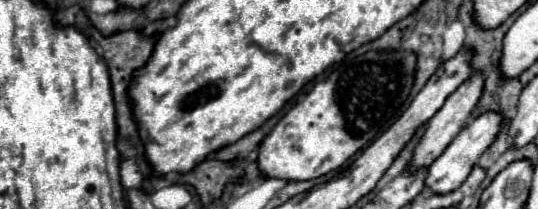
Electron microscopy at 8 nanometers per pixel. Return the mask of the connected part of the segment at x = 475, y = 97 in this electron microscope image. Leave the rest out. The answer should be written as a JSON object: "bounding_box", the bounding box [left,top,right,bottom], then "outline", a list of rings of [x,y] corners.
{"bounding_box":[410,70,484,172],"outline":[[[478,70],[478,72],[474,72],[454,94],[450,94],[448,100],[444,102],[444,106],[430,118],[424,136],[422,136],[420,144],[416,146],[416,150],[414,150],[414,158],[412,158],[412,164],[410,164],[410,170],[412,170],[412,172],[418,172],[420,168],[430,166],[430,164],[446,150],[446,146],[454,140],[454,136],[462,130],[462,126],[468,122],[468,118],[470,118],[472,112],[476,110],[476,106],[478,106],[482,94],[484,94],[484,72]]]}

